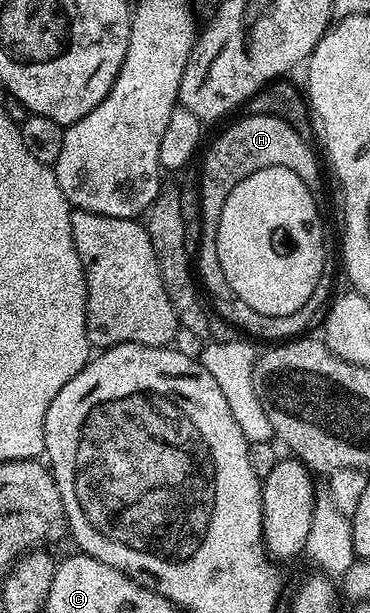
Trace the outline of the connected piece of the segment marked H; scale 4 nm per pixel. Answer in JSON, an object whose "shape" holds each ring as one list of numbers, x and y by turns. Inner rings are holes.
{"shape":[[245,114,242,120,235,121,226,132,221,132,214,138,213,145,209,149,208,147,204,149,205,161,199,164,201,240,195,249,195,272,203,288,203,283,205,283,205,288,213,299,212,311,223,317,239,333,254,341,288,342,300,337,304,333,301,331,316,318,317,311,319,311,319,316,330,299,329,291,333,288,332,271,327,270,322,274,315,286,315,294,311,294,311,298,307,298,307,302,303,302,303,306,295,310,292,318,278,318,251,310,251,306,247,306,247,302,243,302,243,298,239,298,235,290,231,290,231,285,227,283,223,270,217,266,219,262,217,253,219,214,223,214,223,202,227,202,227,194,231,194,231,190,235,190,235,186,243,182,243,178,267,166,283,166,295,170,295,174,303,178,309,193,315,198,321,198,325,192,325,180,321,177,321,164,308,143,310,141,306,137,297,134,287,122,277,116]]}

